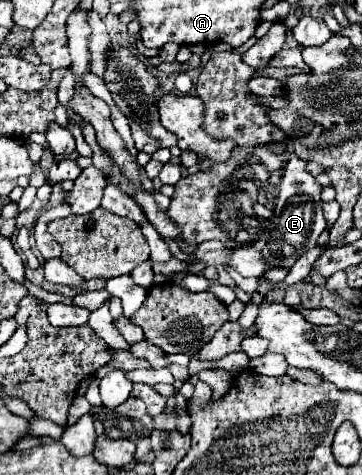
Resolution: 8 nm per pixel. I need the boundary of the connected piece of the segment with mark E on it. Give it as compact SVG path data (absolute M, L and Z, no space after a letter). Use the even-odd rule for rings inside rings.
M215 52L209 62L201 66L195 90L207 108L205 130L215 138L227 136L239 144L225 164L215 164L211 172L199 172L179 180L167 212L179 224L183 240L193 246L207 240L221 240L231 246L251 246L267 252L267 264L291 268L303 252L317 244L319 234L327 226L321 200L323 186L307 172L307 162L295 156L295 148L291 148L287 134L267 120L271 108L253 100L247 82L257 74L259 72L249 68L237 52ZM261 170L269 180L269 186L265 186L265 192L269 190L269 212L263 216L251 212L251 208L241 202L241 192L237 192L237 186L243 180L251 178L255 186L257 182L261 184ZM293 198L311 198L311 206L309 202L293 204Z

